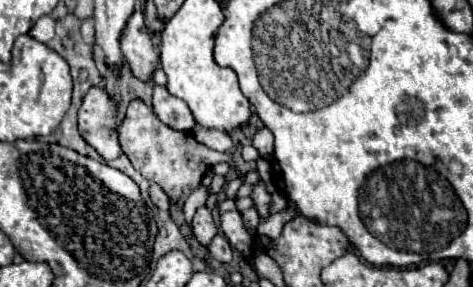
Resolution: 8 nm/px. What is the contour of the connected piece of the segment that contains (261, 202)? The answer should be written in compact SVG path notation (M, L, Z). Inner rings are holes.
M258 183L252 191L252 199L256 203L256 209L260 213L260 217L268 217L268 207L270 207L270 195L264 189L264 183Z

